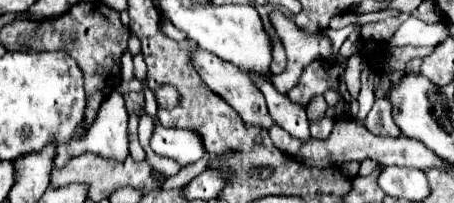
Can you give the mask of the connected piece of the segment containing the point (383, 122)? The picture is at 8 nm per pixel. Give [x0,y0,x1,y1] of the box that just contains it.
[364,99,400,137]

